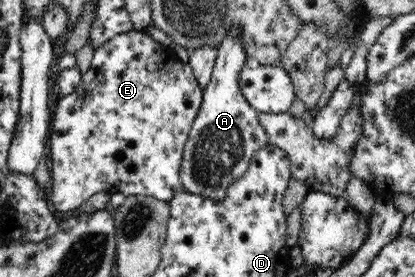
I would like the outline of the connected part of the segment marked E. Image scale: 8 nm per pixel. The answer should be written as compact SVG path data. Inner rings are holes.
M133 29L114 35L109 41L96 47L89 68L82 75L82 83L79 89L76 89L69 95L60 96L55 107L55 115L51 119L51 133L48 135L47 152L51 177L53 178L50 199L57 215L69 213L69 211L76 211L87 199L97 192L107 192L109 194L124 193L128 196L145 195L157 201L169 203L175 197L175 194L184 191L185 189L181 183L179 171L183 161L184 148L188 141L188 133L199 111L202 95L203 90L199 89L195 74L188 62L181 60L172 48L151 39L151 36L147 35L145 30Z

